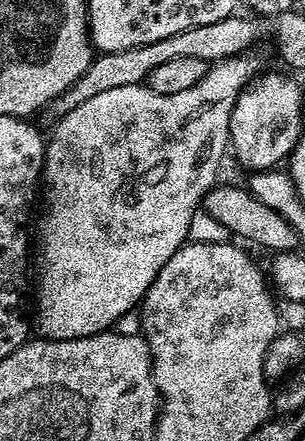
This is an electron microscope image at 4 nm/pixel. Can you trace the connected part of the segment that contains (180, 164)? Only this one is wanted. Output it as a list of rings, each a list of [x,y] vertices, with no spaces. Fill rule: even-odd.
[[[239,55],[236,57],[226,57],[222,61],[215,61],[207,68],[204,79],[200,79],[200,83],[196,83],[196,87],[188,87],[188,91],[176,91],[176,95],[160,95],[156,91],[146,88],[145,84],[129,85],[128,87],[116,87],[113,91],[100,91],[100,95],[92,95],[92,99],[88,99],[84,103],[80,103],[80,107],[72,107],[72,111],[68,111],[63,117],[57,118],[54,134],[48,137],[45,142],[46,156],[42,163],[41,184],[46,185],[46,206],[42,209],[42,222],[38,225],[38,233],[36,229],[36,257],[38,253],[38,333],[39,338],[48,341],[59,341],[60,339],[80,339],[88,335],[96,335],[97,333],[107,332],[111,327],[117,326],[118,320],[124,314],[131,312],[141,302],[144,294],[148,291],[148,287],[156,279],[156,275],[160,275],[160,267],[172,259],[172,255],[176,255],[176,251],[186,244],[190,235],[190,224],[192,223],[192,215],[196,215],[200,211],[202,200],[205,199],[207,191],[213,189],[219,180],[218,168],[222,165],[222,156],[227,156],[228,146],[230,143],[230,120],[232,119],[232,107],[236,107],[236,99],[238,94],[259,76],[260,68],[256,62],[250,58],[250,55]]]

